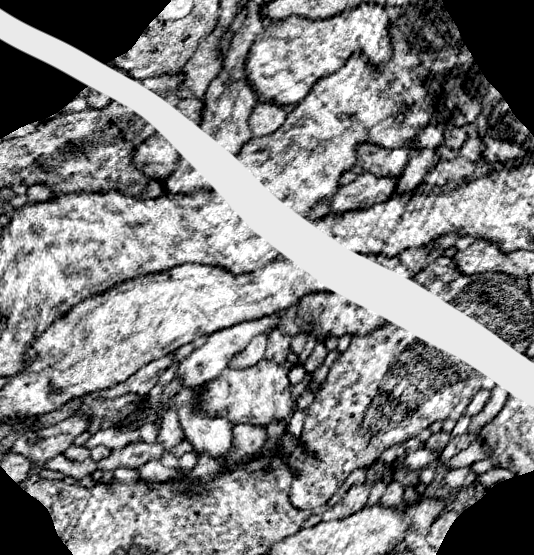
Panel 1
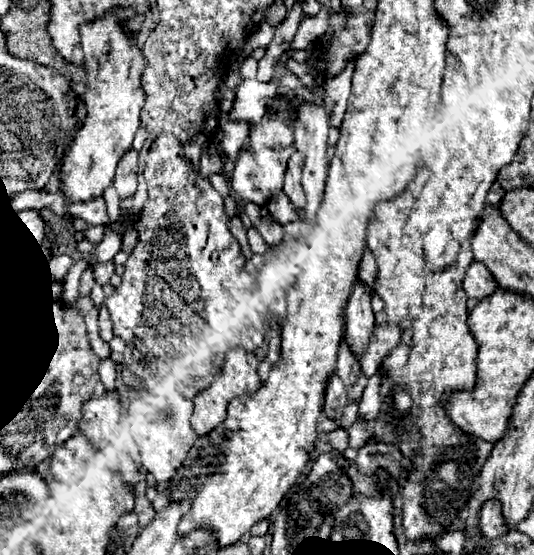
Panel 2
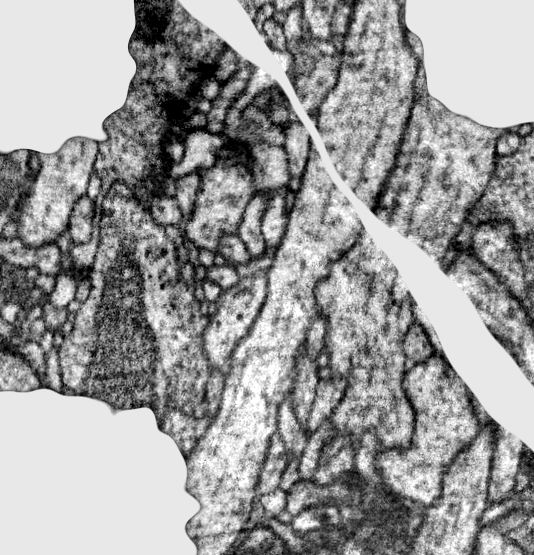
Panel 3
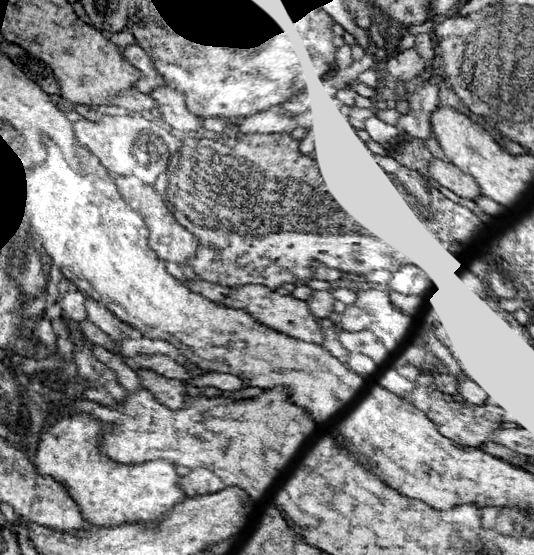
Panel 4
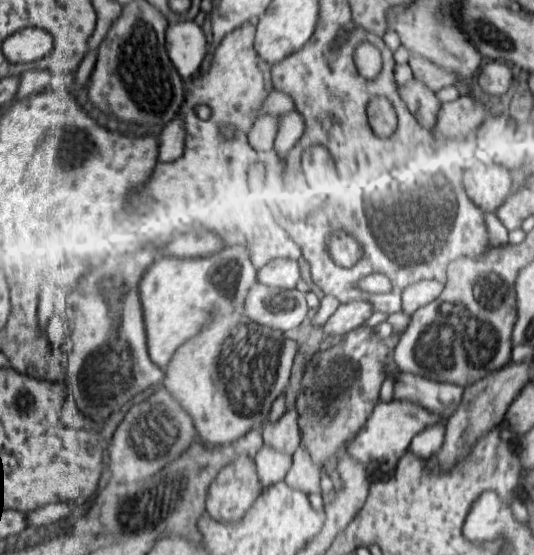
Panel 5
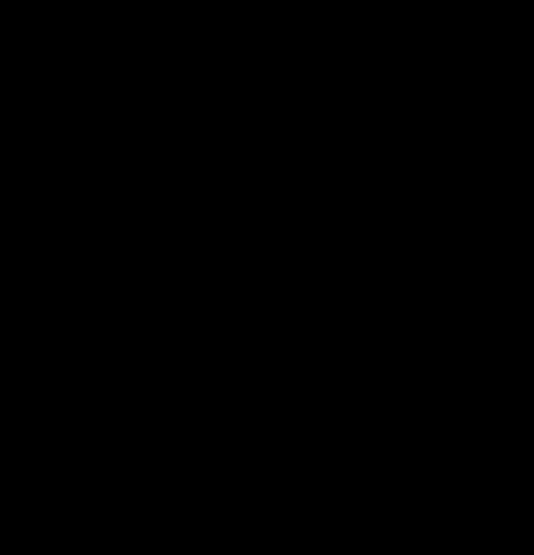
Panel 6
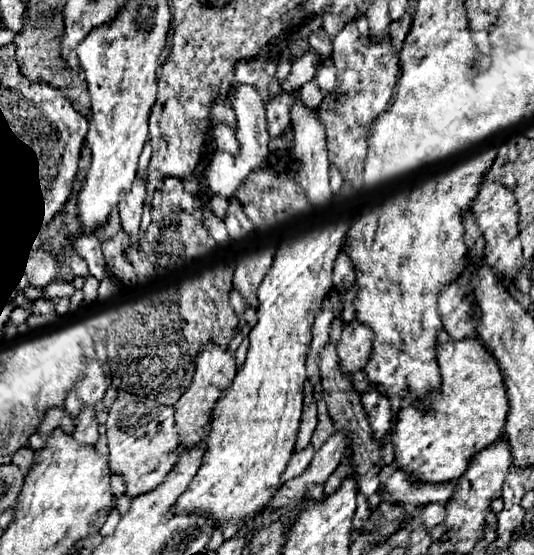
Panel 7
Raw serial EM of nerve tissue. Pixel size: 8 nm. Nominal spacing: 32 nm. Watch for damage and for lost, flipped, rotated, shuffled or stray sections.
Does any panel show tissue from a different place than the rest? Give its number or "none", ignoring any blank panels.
5

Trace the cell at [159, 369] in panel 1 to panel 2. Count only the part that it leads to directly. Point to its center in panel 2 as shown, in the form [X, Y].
[337, 89]

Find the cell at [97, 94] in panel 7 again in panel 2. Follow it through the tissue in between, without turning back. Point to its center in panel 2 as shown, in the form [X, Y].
[114, 61]

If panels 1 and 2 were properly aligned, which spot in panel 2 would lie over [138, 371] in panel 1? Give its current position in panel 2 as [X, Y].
[349, 89]

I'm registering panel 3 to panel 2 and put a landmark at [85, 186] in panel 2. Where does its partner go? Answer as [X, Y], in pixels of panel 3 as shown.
[39, 233]

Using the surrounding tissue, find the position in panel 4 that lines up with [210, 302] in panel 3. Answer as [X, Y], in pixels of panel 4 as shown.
[293, 291]

